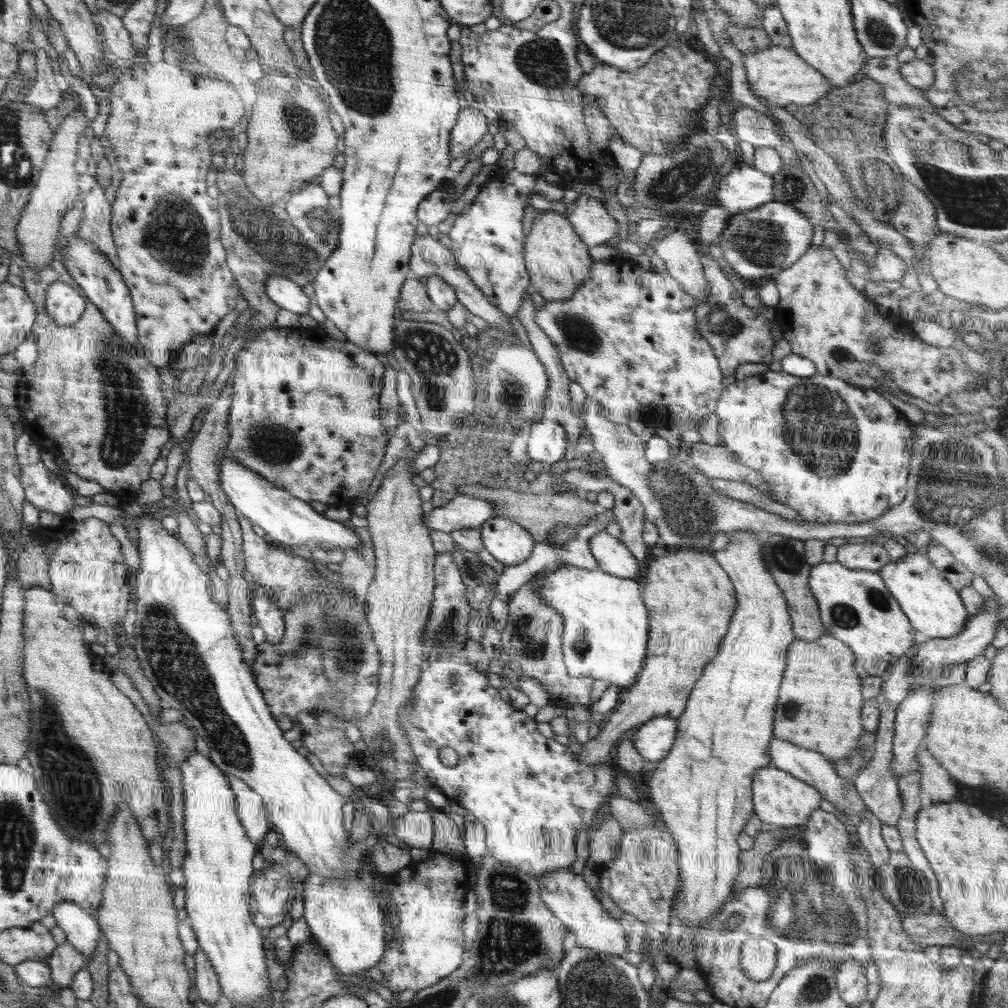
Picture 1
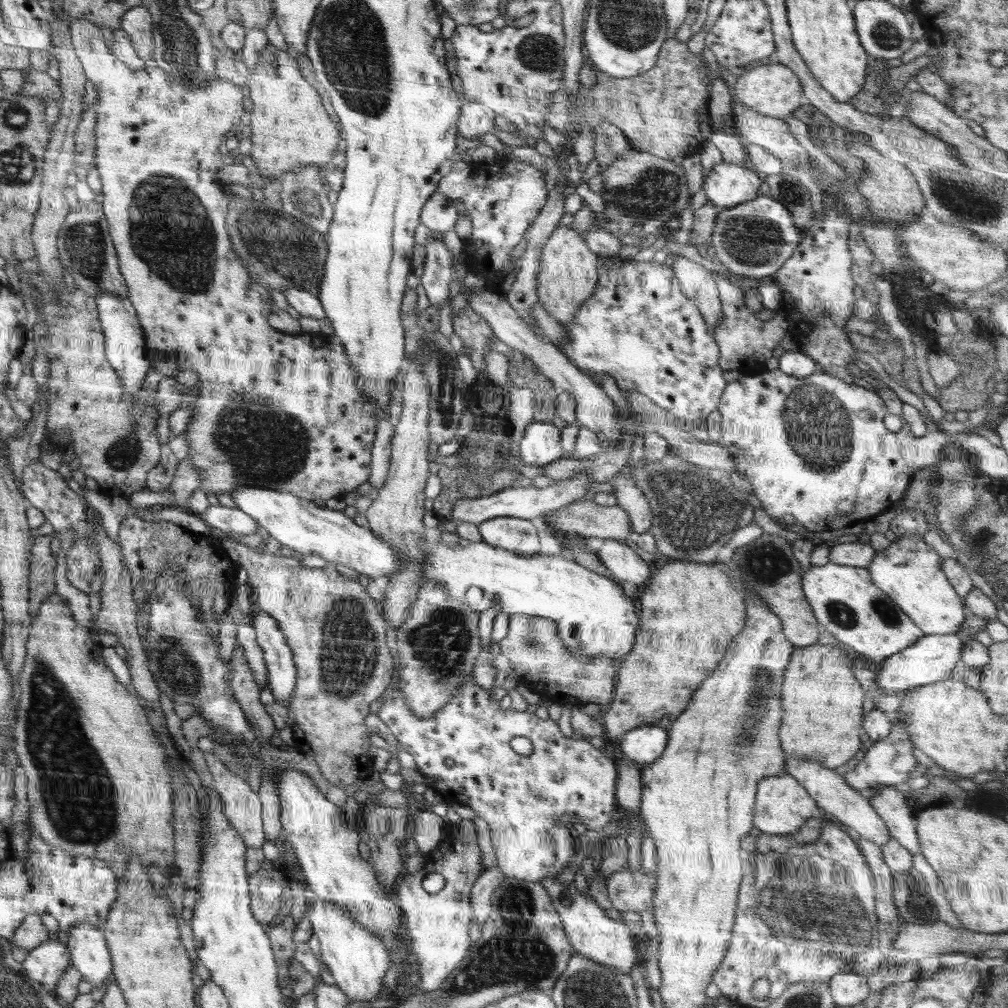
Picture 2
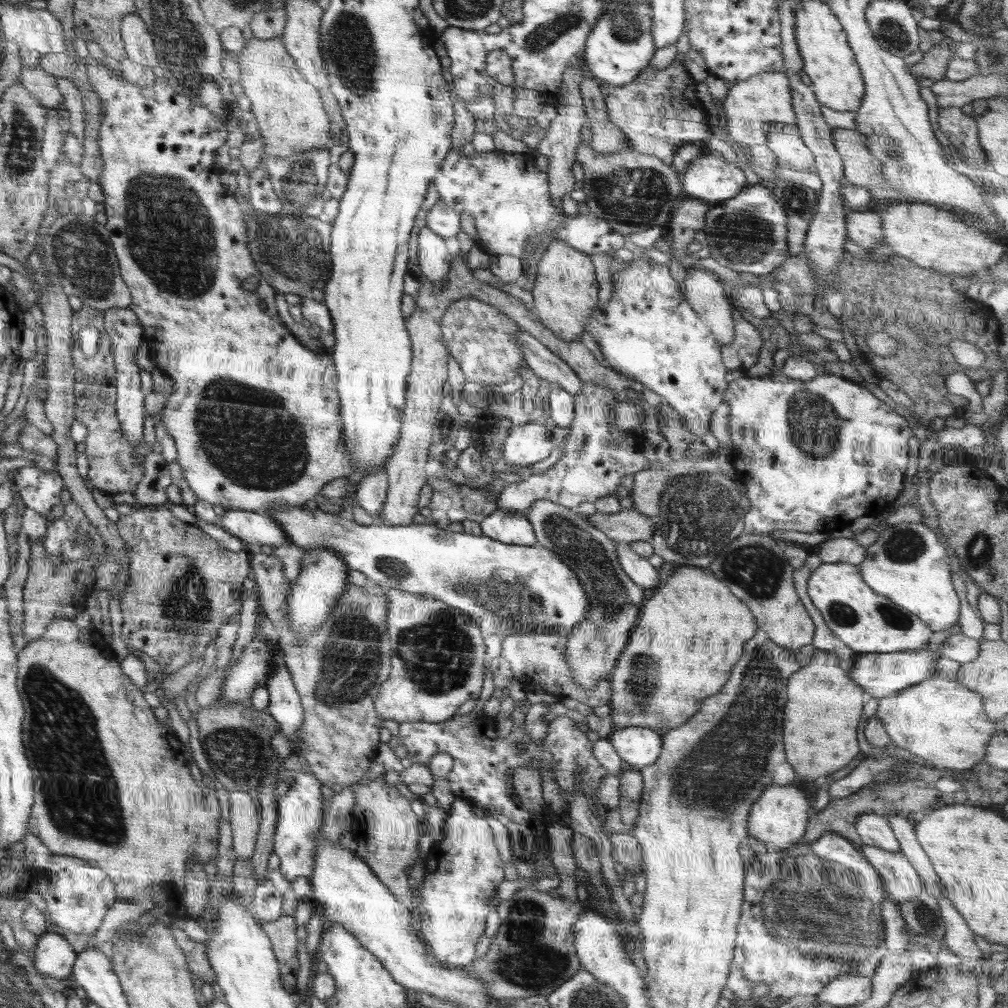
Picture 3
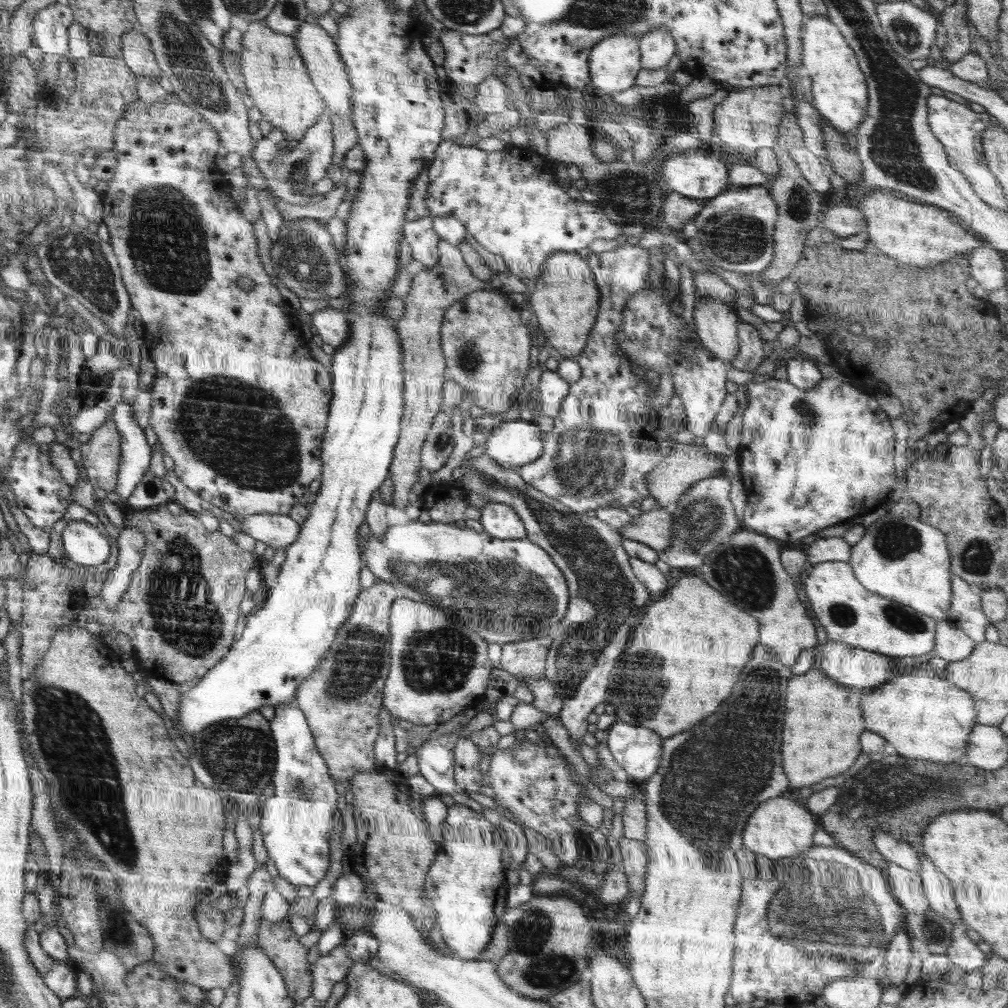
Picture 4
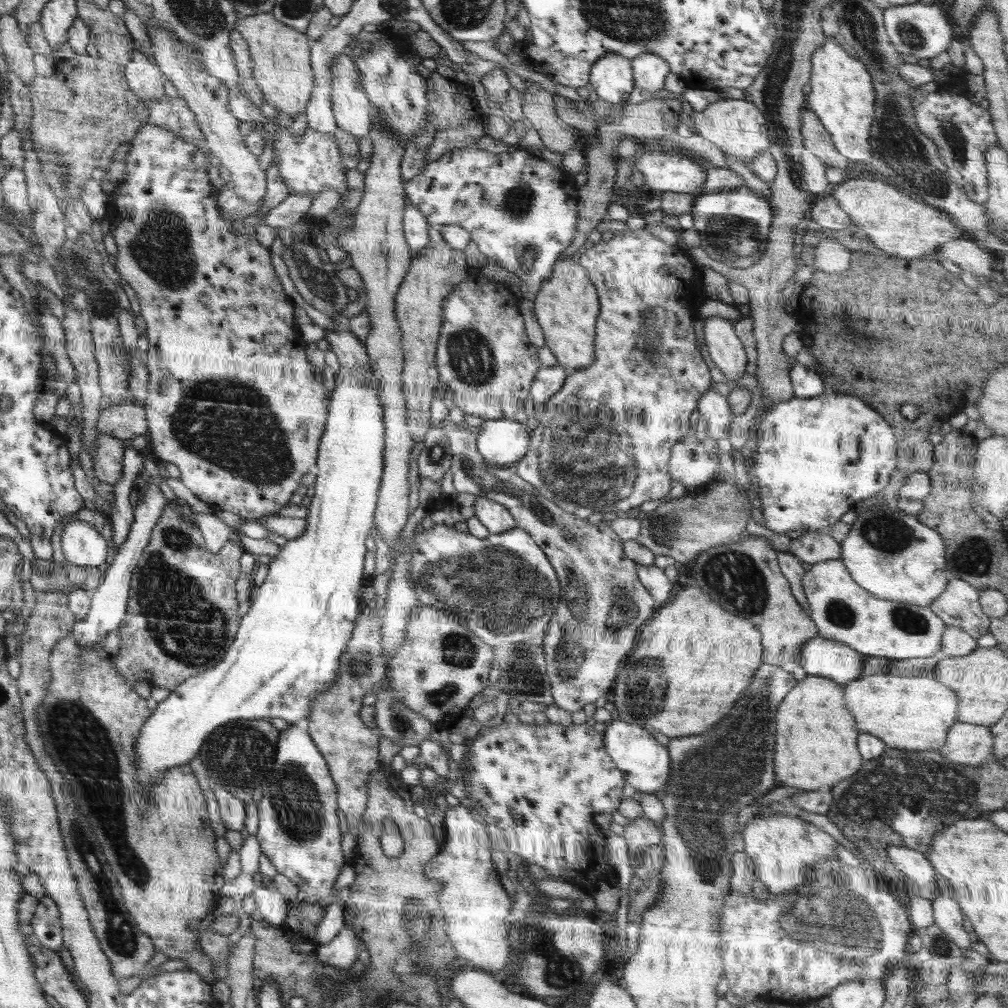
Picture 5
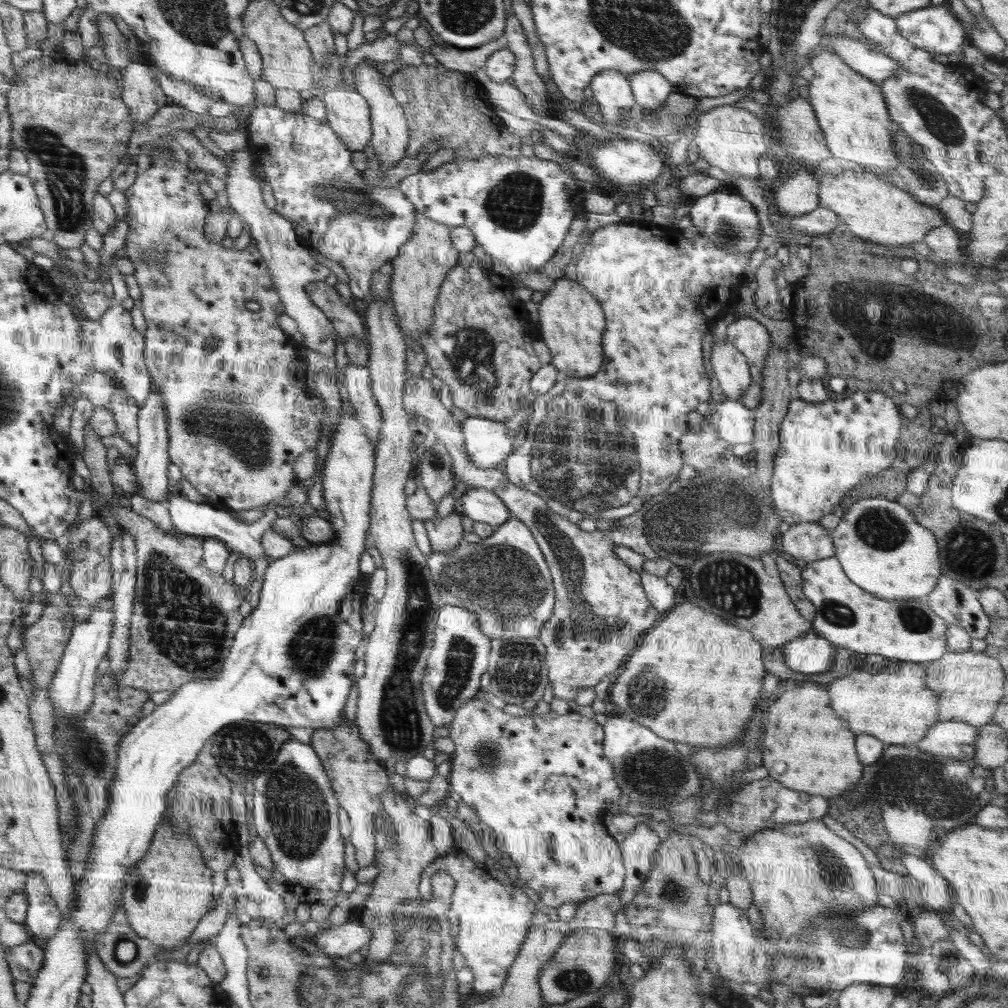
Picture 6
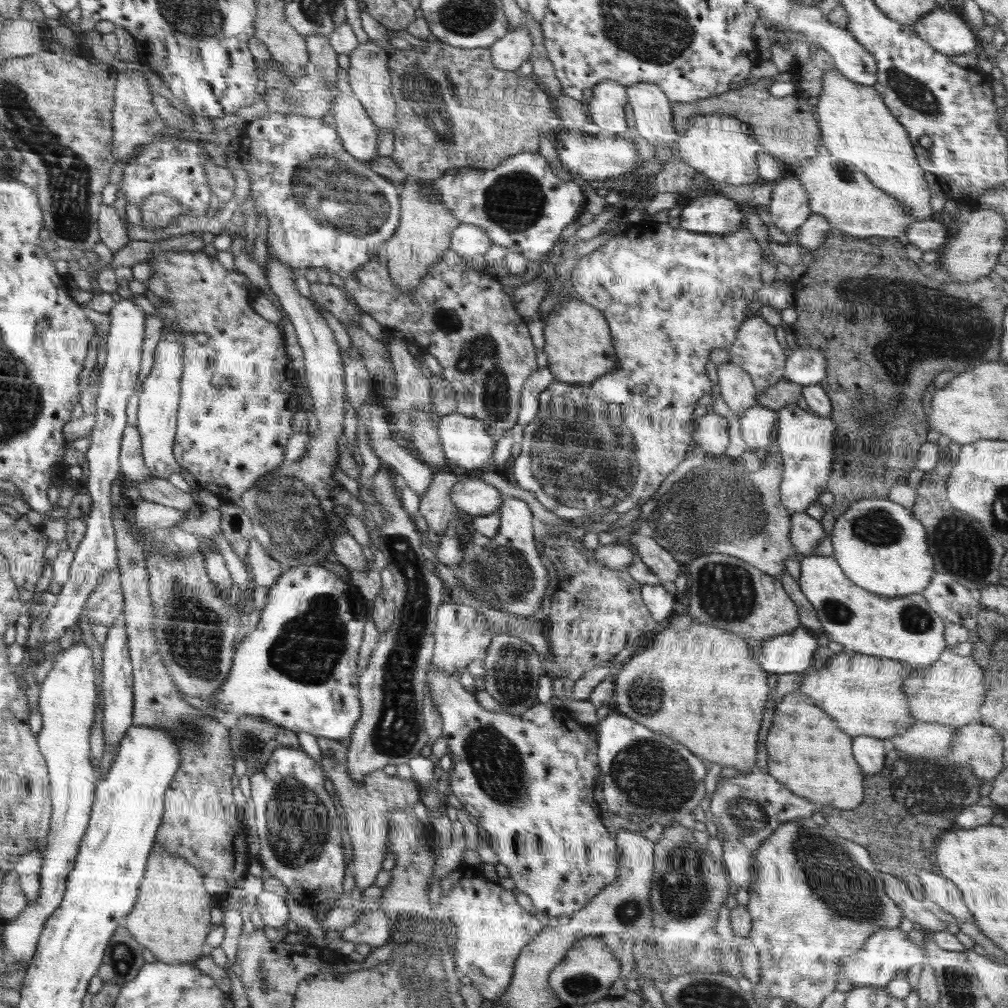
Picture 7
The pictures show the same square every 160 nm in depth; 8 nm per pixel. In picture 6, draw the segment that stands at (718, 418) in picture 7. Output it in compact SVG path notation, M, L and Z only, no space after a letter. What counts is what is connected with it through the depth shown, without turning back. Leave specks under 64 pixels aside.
M705 419L700 433L686 433L679 440L682 464L694 466L696 470L705 471L715 466L724 450L731 448L724 439L716 434L715 426Z

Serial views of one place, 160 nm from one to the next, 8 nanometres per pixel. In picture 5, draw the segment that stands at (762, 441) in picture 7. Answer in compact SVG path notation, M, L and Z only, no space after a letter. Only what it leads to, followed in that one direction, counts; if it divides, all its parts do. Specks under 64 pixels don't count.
M710 387L696 403L700 421L705 422L708 436L712 439L728 438L730 422L734 417L728 399Z

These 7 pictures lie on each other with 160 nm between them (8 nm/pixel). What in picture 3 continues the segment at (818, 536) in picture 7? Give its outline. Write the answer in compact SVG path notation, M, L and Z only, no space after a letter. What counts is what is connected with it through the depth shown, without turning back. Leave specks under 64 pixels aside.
M829 538L819 544L821 563L847 563L858 565L864 561L865 547L853 538Z

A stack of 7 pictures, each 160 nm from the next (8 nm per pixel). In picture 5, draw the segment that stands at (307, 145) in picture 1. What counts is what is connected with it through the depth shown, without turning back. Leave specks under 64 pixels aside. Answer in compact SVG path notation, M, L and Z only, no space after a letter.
M272 12L254 14L242 19L236 30L246 40L252 57L252 75L255 85L262 91L266 104L272 104L282 114L288 114L293 120L297 114L305 112L312 98L312 88L316 78L312 78L310 52L312 47L308 38L296 29L284 25Z

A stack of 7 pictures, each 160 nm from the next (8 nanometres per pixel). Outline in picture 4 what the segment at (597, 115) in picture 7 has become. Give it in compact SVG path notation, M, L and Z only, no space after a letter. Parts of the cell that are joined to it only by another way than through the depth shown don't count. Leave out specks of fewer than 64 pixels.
M612 36L591 48L589 76L592 84L607 99L635 86L641 69L639 40L634 36Z

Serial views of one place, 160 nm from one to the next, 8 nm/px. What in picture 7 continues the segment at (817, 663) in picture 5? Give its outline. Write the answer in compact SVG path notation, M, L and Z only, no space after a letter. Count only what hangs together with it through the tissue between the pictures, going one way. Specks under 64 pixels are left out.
M799 627L792 633L764 640L758 662L768 675L800 673L811 668L818 647L810 631Z

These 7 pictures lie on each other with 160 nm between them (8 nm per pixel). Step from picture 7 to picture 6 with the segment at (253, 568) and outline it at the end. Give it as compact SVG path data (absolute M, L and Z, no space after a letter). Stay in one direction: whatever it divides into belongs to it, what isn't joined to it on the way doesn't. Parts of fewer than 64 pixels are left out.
M177 493L174 500L168 502L168 511L170 511L170 518L172 523L178 529L179 534L197 535L204 538L213 538L224 542L231 552L237 552L242 556L246 556L253 561L257 559L265 559L270 564L272 559L264 553L260 540L262 540L264 533L270 530L272 522L278 518L274 505L268 507L265 516L260 520L252 522L252 524L244 524L234 520L230 512L217 510L210 506L210 504L197 504L190 502L181 493Z

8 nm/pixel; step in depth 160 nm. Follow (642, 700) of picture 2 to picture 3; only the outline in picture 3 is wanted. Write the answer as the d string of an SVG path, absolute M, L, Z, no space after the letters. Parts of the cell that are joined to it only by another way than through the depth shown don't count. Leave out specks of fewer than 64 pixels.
M678 566L677 568L678 570L667 578L664 586L656 587L660 588L660 590L654 588L654 595L649 600L646 600L646 604L641 608L642 612L637 621L637 625L629 636L629 641L626 643L621 655L617 658L618 661L615 667L610 672L611 699L608 705L611 707L610 715L614 729L626 727L651 728L654 729L654 732L663 736L669 730L683 725L688 718L691 718L691 716L699 712L702 701L708 695L716 695L718 692L721 692L725 682L729 679L732 667L742 656L745 642L754 638L758 630L757 620L747 607L747 604L743 603L739 598L736 598L736 596L732 596L730 590L722 582L718 582L710 572L706 572L706 568L683 566Z

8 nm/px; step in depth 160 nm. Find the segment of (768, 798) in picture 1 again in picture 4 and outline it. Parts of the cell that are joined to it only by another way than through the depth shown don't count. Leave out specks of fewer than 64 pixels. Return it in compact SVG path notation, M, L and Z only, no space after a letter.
M781 796L770 797L765 803L759 804L749 816L742 833L743 846L752 852L767 856L773 862L798 856L814 845L812 836L818 826L820 823L817 817L805 808L803 802Z

